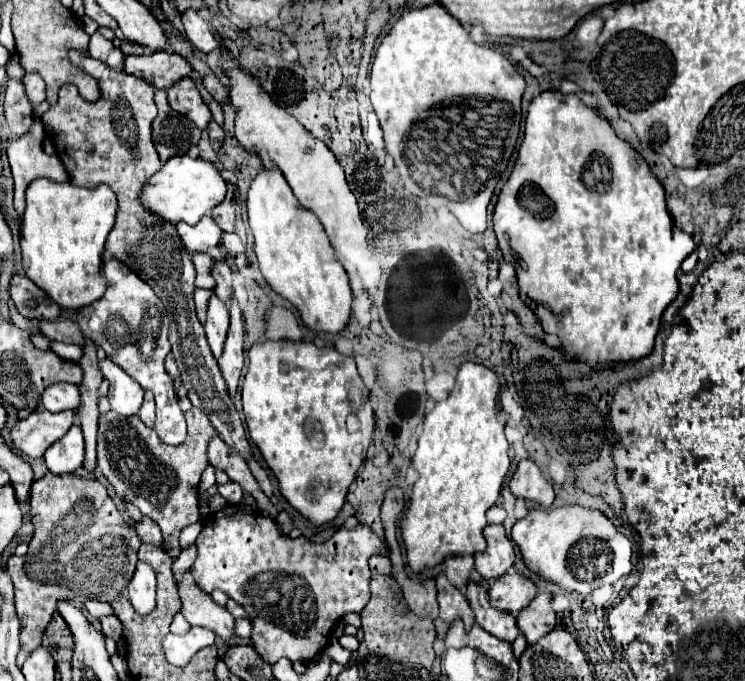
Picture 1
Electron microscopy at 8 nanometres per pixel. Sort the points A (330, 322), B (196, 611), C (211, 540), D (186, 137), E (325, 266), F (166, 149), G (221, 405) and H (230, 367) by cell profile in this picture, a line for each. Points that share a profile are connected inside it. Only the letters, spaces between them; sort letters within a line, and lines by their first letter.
A E
B
C
D F
G
H

